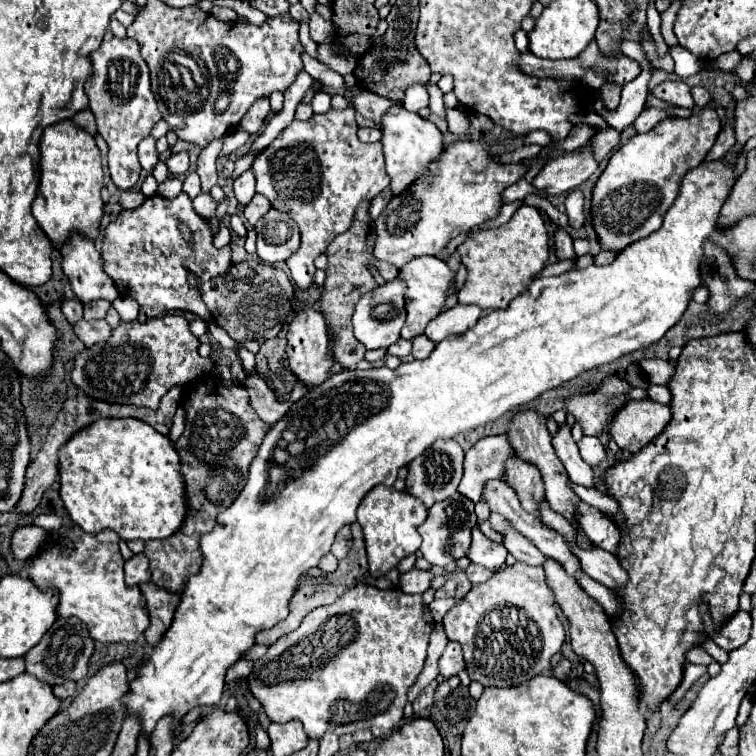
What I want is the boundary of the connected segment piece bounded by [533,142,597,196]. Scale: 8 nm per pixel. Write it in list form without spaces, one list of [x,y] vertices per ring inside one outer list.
[[[587,142],[581,148],[559,156],[557,160],[549,160],[545,166],[547,168],[543,168],[533,180],[533,188],[543,190],[549,196],[559,196],[585,182],[597,170],[597,160],[593,156],[591,144]]]

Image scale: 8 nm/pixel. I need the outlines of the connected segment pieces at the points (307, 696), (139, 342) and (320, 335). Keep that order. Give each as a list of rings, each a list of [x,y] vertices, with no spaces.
[[[359,582],[331,606],[309,612],[297,630],[271,644],[267,654],[255,662],[253,672],[247,676],[247,684],[271,722],[289,722],[297,718],[307,736],[315,736],[317,740],[325,732],[343,736],[357,730],[371,730],[375,738],[383,738],[403,718],[407,690],[415,684],[427,658],[431,630],[433,616],[421,594],[405,594],[399,588],[379,590]]]
[[[165,314],[147,322],[121,322],[107,342],[85,348],[73,358],[71,382],[81,394],[95,400],[157,410],[161,398],[173,386],[183,386],[187,380],[213,368],[213,360],[201,358],[197,346],[199,340],[189,332],[187,320],[177,314]]]
[[[301,306],[297,308],[295,318],[289,322],[287,330],[287,358],[293,374],[307,384],[309,388],[319,386],[323,380],[327,380],[331,374],[333,360],[327,360],[327,336],[325,336],[325,322],[323,316],[313,306]]]

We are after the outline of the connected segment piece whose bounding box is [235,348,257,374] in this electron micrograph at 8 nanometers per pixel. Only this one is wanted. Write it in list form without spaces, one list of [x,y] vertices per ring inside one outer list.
[[[245,348],[235,350],[235,354],[243,360],[243,368],[245,368],[247,372],[251,372],[251,374],[255,374],[255,372],[257,372],[257,366],[255,366],[255,354],[251,354],[251,352],[249,352],[249,350],[245,350]]]

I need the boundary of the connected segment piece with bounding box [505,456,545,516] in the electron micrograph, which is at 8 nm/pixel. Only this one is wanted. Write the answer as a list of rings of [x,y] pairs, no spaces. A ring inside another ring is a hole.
[[[509,456],[507,464],[505,464],[507,476],[509,476],[509,484],[511,488],[515,488],[523,508],[535,516],[539,516],[535,512],[535,508],[539,506],[539,500],[543,500],[543,478],[539,476],[539,470],[531,464],[521,460],[519,456]]]

